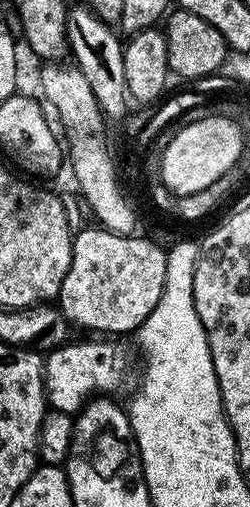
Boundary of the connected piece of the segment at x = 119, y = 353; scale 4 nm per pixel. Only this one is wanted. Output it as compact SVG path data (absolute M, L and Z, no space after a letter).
M97 337L94 343L66 342L60 347L52 348L44 356L45 360L45 398L48 406L54 411L62 411L76 416L94 396L121 397L121 394L132 392L139 379L139 371L133 368L133 355L121 344L121 341L110 341L105 337Z

